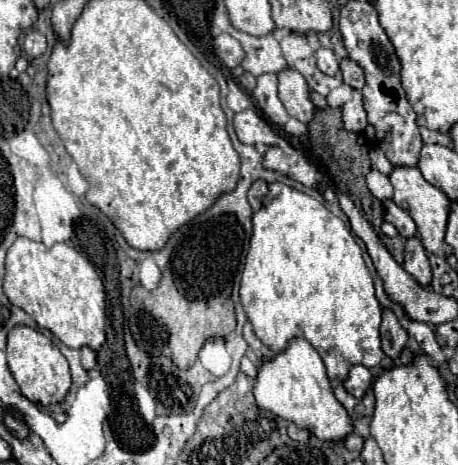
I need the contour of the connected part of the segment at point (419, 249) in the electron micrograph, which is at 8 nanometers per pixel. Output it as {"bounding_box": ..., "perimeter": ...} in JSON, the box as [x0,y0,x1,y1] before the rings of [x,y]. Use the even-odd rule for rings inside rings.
{"bounding_box":[404,237,432,287],"perimeter":[[[410,237],[405,245],[404,270],[408,271],[422,287],[430,285],[432,269],[420,237]]]}

